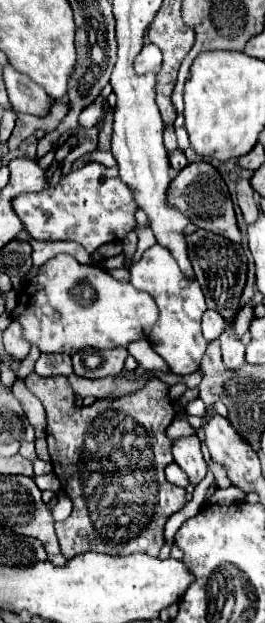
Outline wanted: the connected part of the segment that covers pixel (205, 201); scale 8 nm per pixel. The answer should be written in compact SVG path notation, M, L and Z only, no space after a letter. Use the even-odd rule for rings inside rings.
M191 162L187 164L169 184L167 188L167 204L177 208L181 214L189 218L197 228L205 228L213 234L219 234L231 242L241 242L241 232L237 228L233 202L229 198L229 190L221 178L221 174L209 162Z

